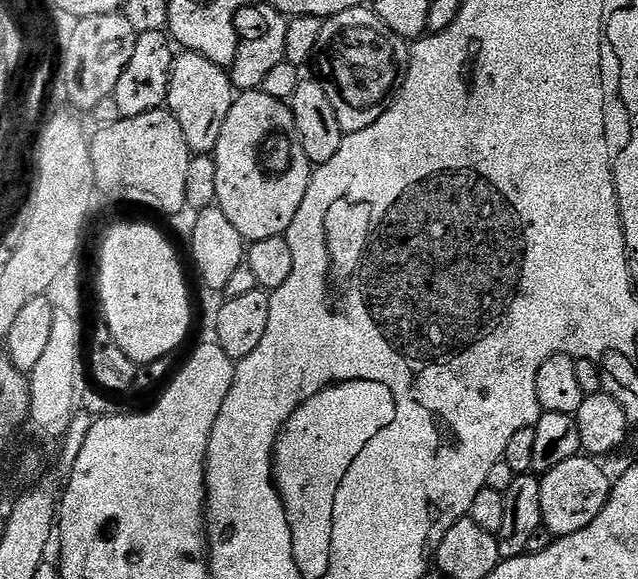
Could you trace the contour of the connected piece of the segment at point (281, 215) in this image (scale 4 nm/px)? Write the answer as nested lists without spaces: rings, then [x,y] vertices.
[[[262,89],[240,93],[229,108],[229,116],[225,116],[213,157],[217,168],[215,201],[229,216],[233,228],[248,243],[284,237],[297,208],[301,208],[301,200],[305,200],[313,173],[305,148],[301,148],[290,105],[278,102]]]

